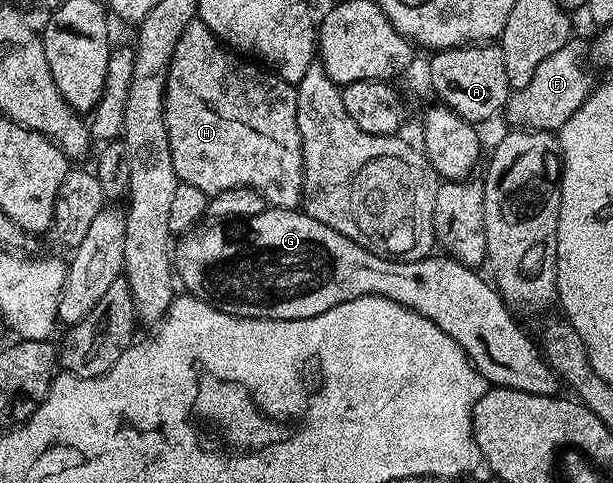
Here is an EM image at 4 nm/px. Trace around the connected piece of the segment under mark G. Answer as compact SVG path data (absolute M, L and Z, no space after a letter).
M265 207L262 214L243 221L242 226L232 226L236 228L229 232L224 226L204 227L179 237L180 245L178 240L174 248L174 272L179 283L180 280L184 283L183 291L187 295L213 304L220 312L259 320L301 320L326 314L326 310L334 310L334 306L342 306L342 302L354 298L381 296L430 318L434 326L441 328L459 346L489 385L543 396L555 396L561 391L560 377L544 359L533 337L531 340L520 329L519 322L512 317L513 309L487 279L484 281L476 273L479 271L475 267L461 260L453 260L447 254L433 254L421 260L387 260L358 246L358 242L346 238L346 234L338 234L338 230L318 222L307 212L294 208Z

